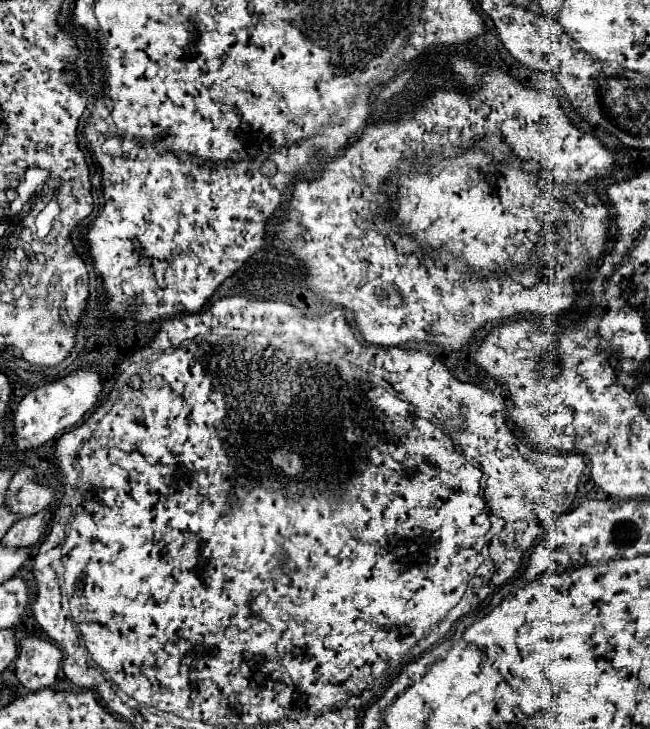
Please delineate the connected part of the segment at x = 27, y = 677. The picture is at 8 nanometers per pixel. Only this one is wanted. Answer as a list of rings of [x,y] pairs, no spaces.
[[[26,637],[18,643],[16,677],[28,691],[52,687],[60,669],[62,653],[44,639]]]

